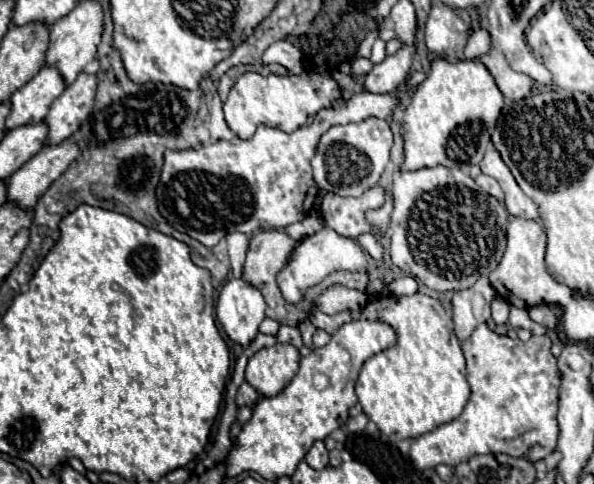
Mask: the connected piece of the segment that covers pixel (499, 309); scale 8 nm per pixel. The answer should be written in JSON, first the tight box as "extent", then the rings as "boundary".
{"extent":[491,296,511,324],"boundary":[[[497,296],[497,298],[491,302],[491,314],[493,314],[495,324],[507,324],[509,308],[511,308],[511,304],[507,304],[507,300],[503,300],[501,296]]]}

